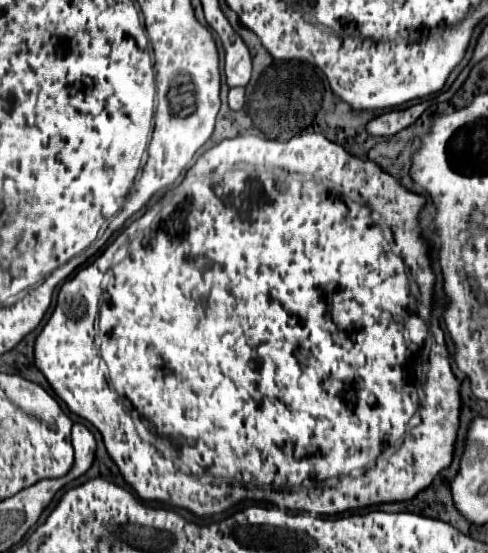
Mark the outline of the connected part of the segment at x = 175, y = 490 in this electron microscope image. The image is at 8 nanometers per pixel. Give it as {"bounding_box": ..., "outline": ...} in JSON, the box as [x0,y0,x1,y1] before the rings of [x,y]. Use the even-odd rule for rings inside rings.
{"bounding_box":[34,132,460,516],"outline":[[[258,132],[253,136],[238,136],[232,140],[224,140],[212,150],[208,150],[204,156],[200,156],[200,160],[186,172],[184,182],[178,188],[168,190],[168,194],[163,195],[141,218],[123,229],[115,241],[106,247],[90,266],[80,269],[72,280],[66,280],[62,284],[56,308],[34,344],[36,366],[42,370],[54,392],[68,404],[70,412],[78,414],[80,418],[86,418],[100,430],[106,450],[118,464],[124,480],[144,500],[158,500],[168,506],[186,508],[198,516],[212,516],[224,512],[242,500],[262,500],[276,504],[278,508],[304,512],[308,510],[310,514],[340,514],[346,510],[364,508],[372,504],[410,500],[420,490],[430,486],[434,476],[452,462],[460,414],[458,380],[454,378],[450,368],[444,332],[434,319],[429,328],[426,326],[426,322],[416,312],[416,298],[410,296],[410,285],[415,283],[420,290],[420,306],[426,306],[428,310],[432,308],[434,274],[430,268],[428,246],[420,238],[418,228],[418,212],[422,204],[424,196],[406,190],[390,174],[382,172],[378,164],[350,156],[342,146],[328,142],[320,133],[302,132],[288,141],[268,139]],[[382,232],[385,235],[384,254]],[[109,284],[112,284],[110,295],[103,295]],[[107,300],[112,302],[116,312],[110,318],[110,332],[104,332],[104,338],[100,339],[99,320],[102,316],[102,306]],[[429,330],[433,342],[428,359],[428,374],[424,378],[420,348],[429,335]],[[212,368],[214,376],[210,376],[210,380],[204,380],[204,376],[208,376]],[[420,384],[424,390],[422,404],[418,398]],[[416,410],[420,412],[420,426],[414,428],[414,440],[402,438],[408,420]],[[398,438],[402,438],[400,446],[396,446],[388,458],[378,458],[384,452],[384,448],[394,446]]]}

